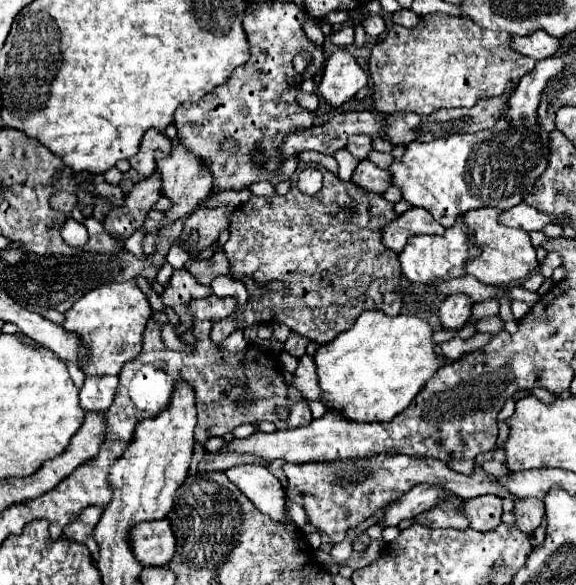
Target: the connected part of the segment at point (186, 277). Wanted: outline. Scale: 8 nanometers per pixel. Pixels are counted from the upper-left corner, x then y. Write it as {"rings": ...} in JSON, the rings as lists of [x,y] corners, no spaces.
{"rings":[[[185,267],[173,269],[173,275],[169,279],[169,287],[163,289],[159,295],[163,305],[173,309],[179,315],[181,329],[179,331],[189,331],[191,329],[191,319],[187,315],[187,305],[193,299],[205,299],[213,295],[209,285],[201,285]]]}

